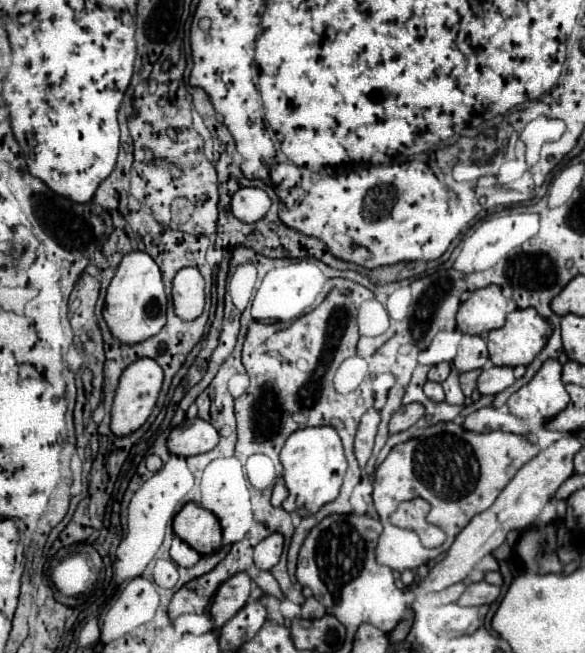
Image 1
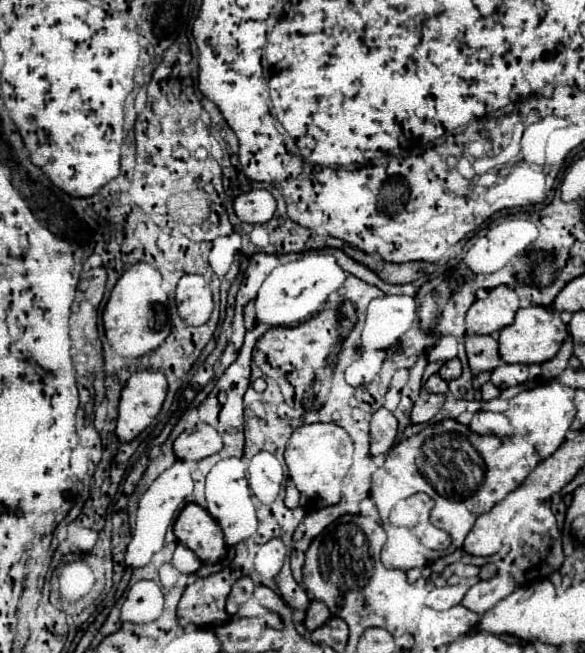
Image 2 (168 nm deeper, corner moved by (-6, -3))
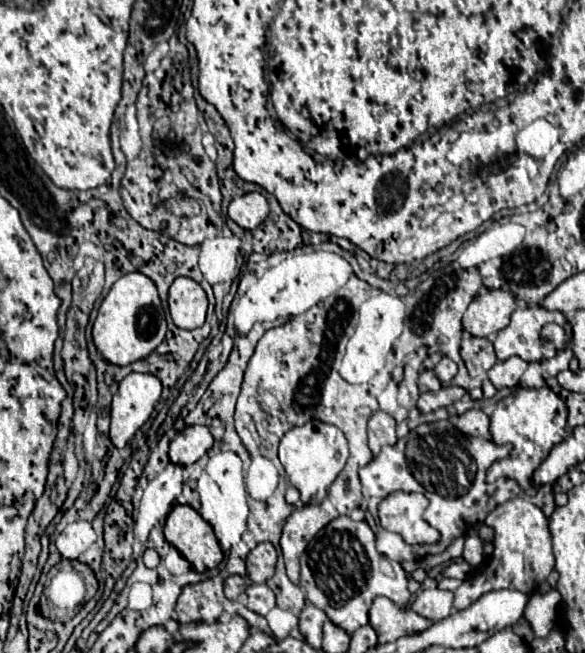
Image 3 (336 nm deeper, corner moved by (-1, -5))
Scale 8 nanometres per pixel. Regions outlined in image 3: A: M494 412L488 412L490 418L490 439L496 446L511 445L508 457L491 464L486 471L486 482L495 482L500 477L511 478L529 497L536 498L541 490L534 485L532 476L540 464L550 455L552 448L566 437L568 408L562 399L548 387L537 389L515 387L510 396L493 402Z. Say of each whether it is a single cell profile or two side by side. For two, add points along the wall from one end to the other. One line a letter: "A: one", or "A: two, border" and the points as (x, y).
A: one

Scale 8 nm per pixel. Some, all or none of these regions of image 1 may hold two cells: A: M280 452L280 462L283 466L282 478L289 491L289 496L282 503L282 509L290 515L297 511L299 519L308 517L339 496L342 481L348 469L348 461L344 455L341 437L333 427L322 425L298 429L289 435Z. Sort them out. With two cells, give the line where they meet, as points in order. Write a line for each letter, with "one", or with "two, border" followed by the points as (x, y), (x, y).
A: one

